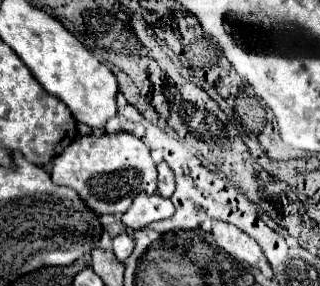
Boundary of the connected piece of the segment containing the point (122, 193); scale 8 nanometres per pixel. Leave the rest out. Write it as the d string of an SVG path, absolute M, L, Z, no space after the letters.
M126 131L114 135L80 135L54 159L52 165L52 181L78 191L86 205L98 215L126 213L140 191L152 195L158 183L158 171L150 157L150 149Z

